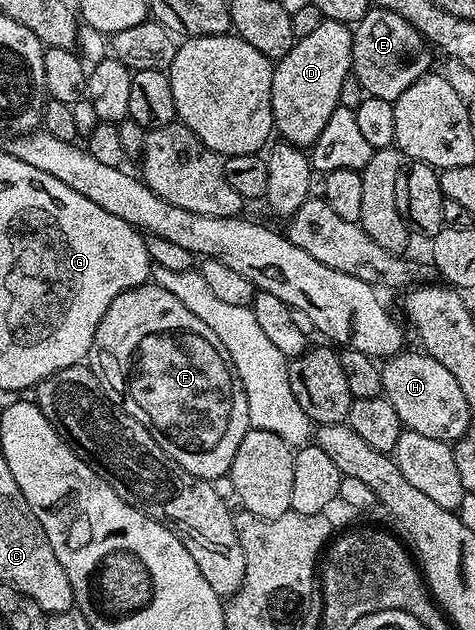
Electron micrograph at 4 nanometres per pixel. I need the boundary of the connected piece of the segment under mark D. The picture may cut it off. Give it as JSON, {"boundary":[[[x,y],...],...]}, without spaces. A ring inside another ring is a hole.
{"boundary":[[[322,19],[312,34],[297,38],[287,54],[273,64],[271,110],[276,135],[284,143],[308,149],[323,134],[327,118],[339,106],[339,89],[353,66],[353,33],[350,25]]]}

